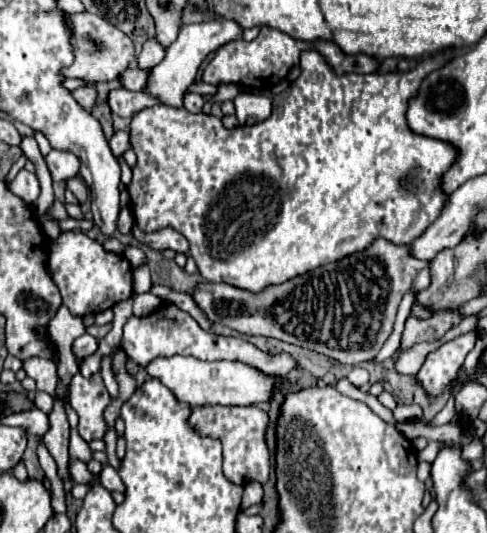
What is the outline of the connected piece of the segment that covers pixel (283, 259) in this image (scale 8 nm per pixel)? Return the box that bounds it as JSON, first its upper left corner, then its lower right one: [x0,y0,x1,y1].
[128,52,458,292]

